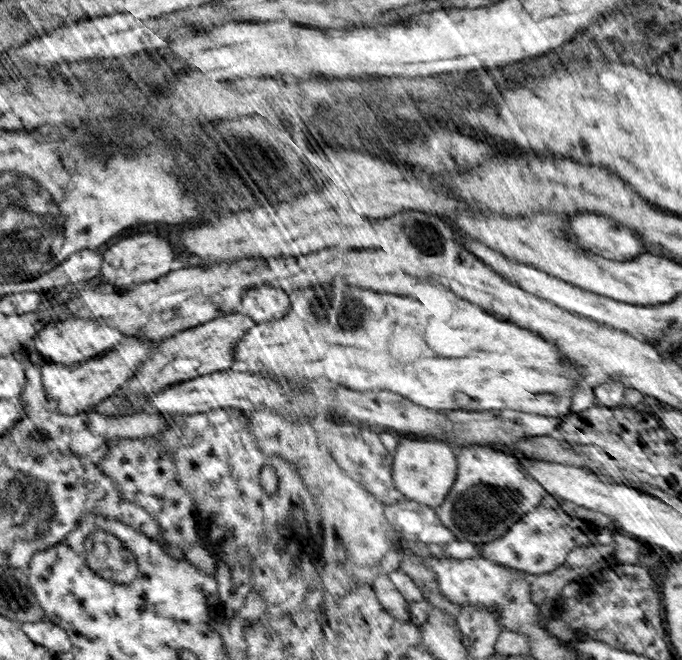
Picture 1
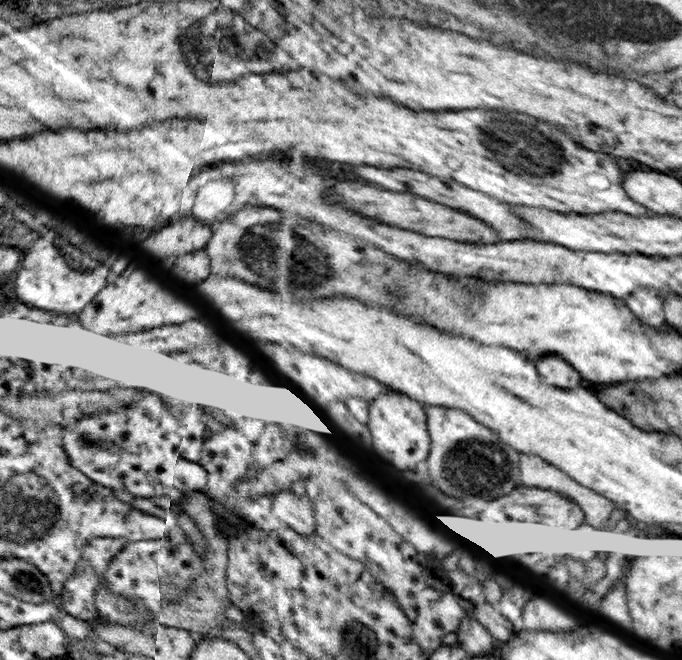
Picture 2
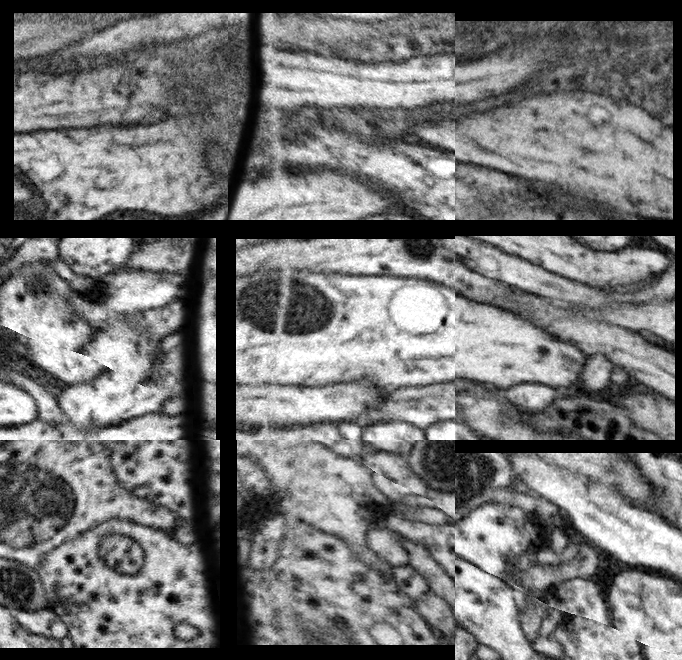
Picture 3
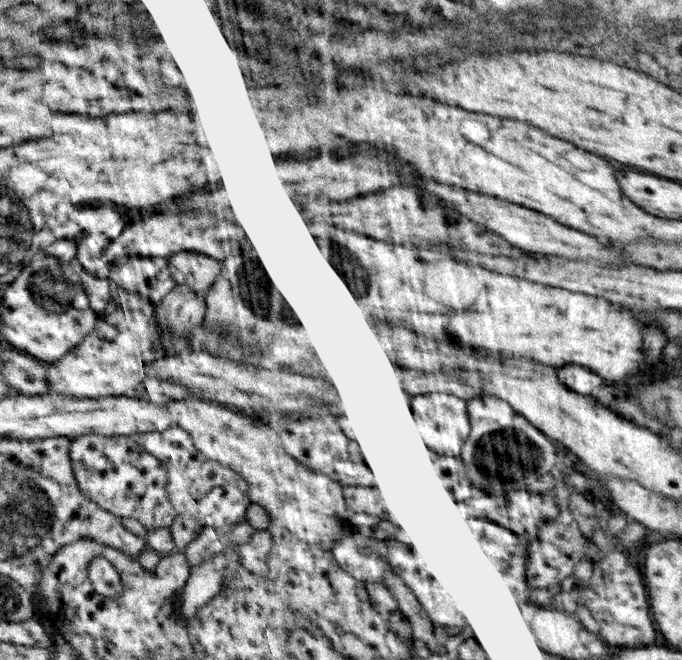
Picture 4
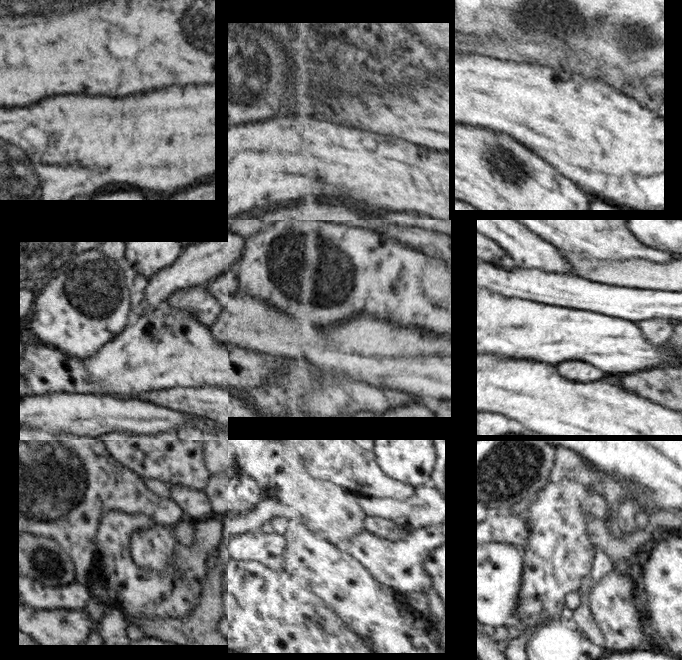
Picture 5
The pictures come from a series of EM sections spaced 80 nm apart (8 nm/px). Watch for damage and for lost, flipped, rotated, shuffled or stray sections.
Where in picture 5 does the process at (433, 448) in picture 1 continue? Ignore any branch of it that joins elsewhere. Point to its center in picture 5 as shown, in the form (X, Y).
(406, 451)

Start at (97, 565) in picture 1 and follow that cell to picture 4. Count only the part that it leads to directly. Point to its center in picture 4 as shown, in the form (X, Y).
(105, 580)

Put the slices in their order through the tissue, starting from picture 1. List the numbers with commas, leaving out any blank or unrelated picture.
1, 3, 4, 5, 2

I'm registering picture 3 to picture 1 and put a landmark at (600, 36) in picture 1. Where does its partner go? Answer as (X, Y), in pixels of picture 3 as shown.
(592, 75)

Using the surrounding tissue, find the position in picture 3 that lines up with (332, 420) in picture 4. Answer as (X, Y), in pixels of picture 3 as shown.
(330, 427)

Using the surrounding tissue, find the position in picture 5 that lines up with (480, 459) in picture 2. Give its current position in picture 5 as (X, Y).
(513, 457)

